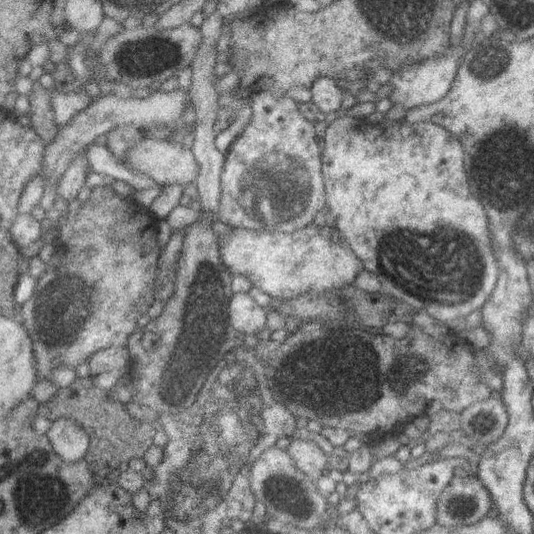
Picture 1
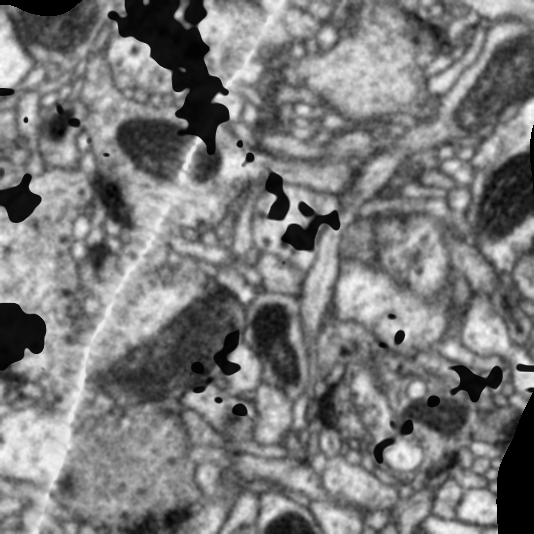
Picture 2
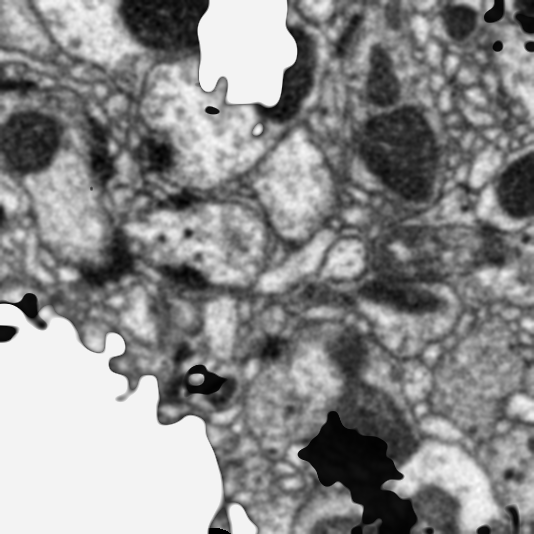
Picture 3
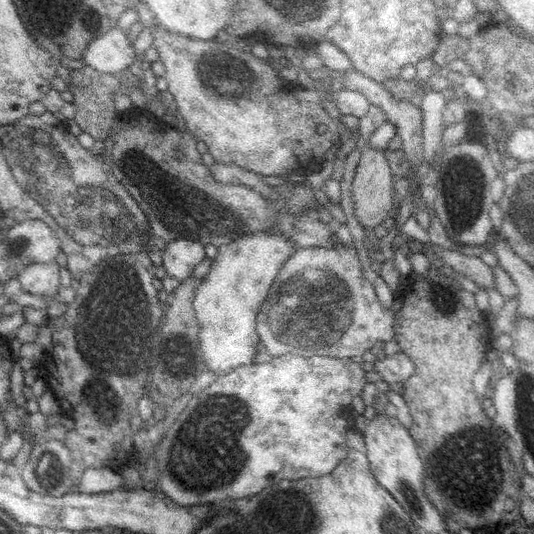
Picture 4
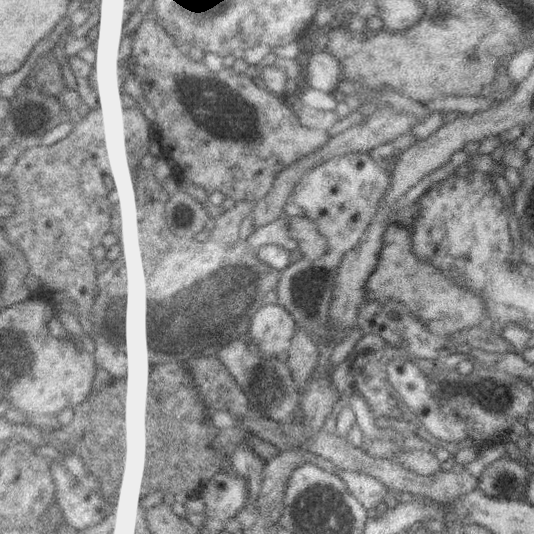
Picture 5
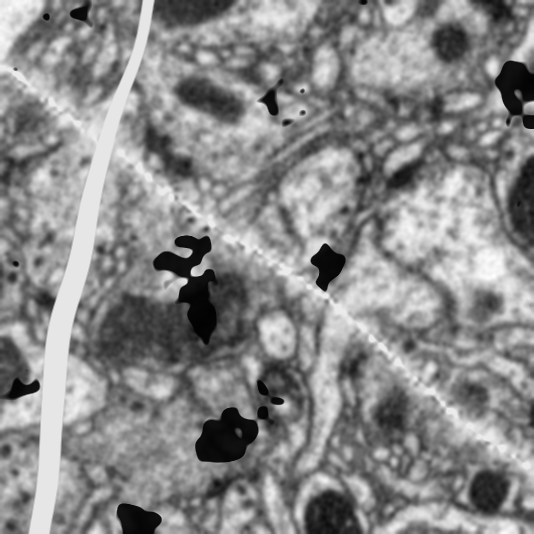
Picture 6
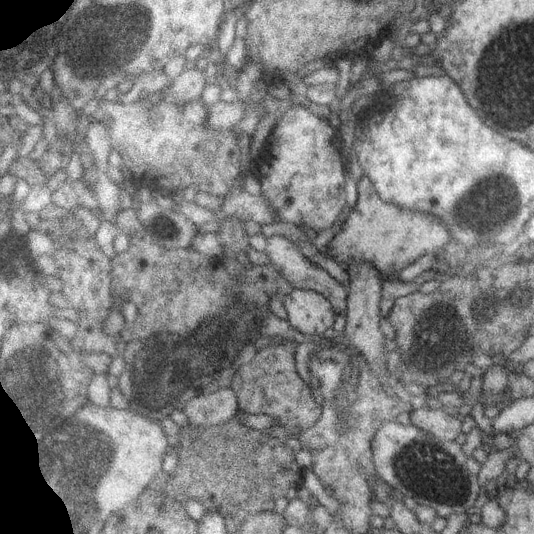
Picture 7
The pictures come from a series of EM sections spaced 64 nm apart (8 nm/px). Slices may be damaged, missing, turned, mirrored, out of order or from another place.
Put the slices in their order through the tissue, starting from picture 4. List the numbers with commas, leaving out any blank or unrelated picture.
4, 1, 3, 7, 6, 5, 2

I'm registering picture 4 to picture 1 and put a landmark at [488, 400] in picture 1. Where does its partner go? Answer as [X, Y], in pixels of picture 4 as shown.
[67, 483]

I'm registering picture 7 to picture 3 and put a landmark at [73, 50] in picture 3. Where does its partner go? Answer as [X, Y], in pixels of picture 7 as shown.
[451, 0]

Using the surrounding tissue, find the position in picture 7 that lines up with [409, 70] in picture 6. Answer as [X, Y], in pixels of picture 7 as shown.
[332, 18]

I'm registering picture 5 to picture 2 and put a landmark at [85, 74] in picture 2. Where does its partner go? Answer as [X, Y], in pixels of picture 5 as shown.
[142, 19]

